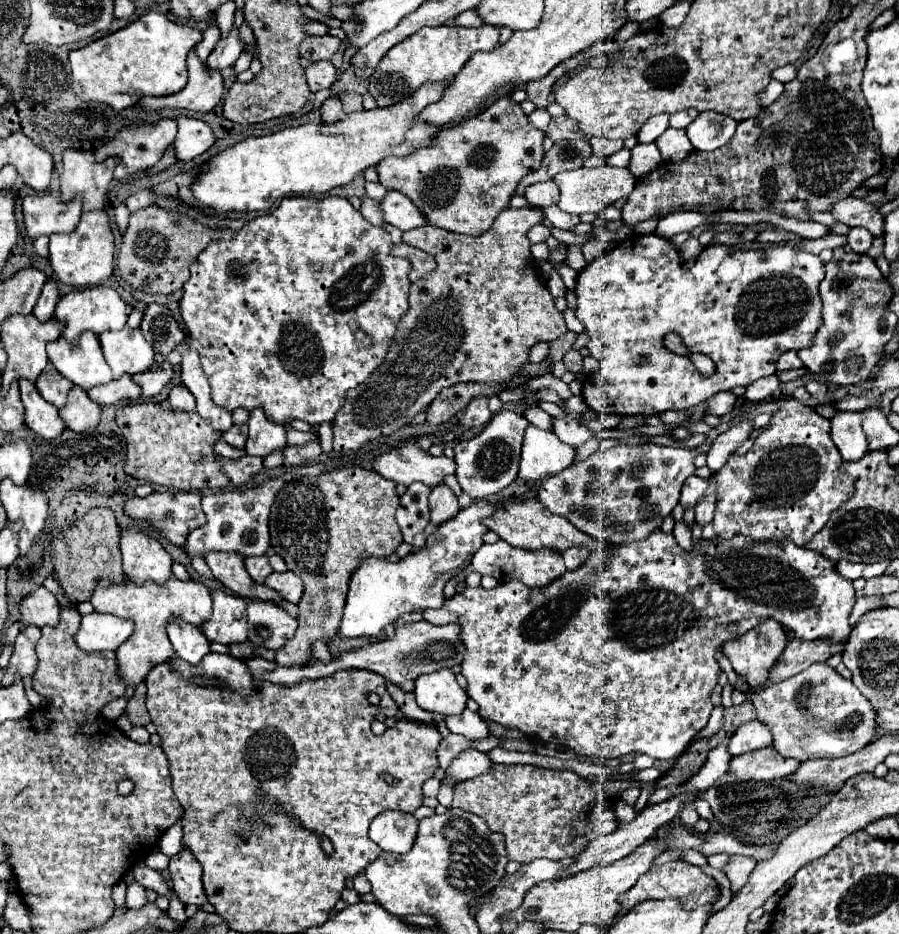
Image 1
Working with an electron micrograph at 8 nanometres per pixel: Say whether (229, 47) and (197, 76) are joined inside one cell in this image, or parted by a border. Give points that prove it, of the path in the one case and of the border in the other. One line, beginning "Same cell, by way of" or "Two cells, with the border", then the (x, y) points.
Two cells, with the border (221, 37), (220, 40), (218, 40), (218, 43), (216, 44), (214, 51), (207, 57), (208, 68), (221, 72)

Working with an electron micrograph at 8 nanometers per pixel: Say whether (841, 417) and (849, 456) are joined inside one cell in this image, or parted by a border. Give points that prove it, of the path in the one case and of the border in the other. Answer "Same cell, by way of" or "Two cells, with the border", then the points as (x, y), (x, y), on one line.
Same cell, by way of (842, 434)

